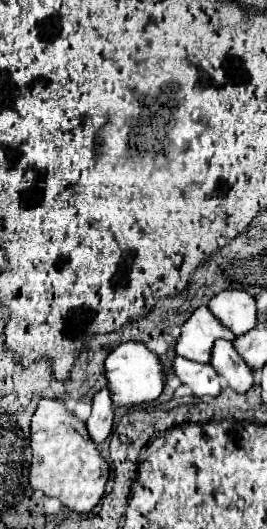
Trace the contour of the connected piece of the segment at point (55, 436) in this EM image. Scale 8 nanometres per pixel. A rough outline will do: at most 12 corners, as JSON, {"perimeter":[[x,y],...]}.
{"perimeter":[[59,399],[31,419],[33,489],[89,513],[109,463]]}

